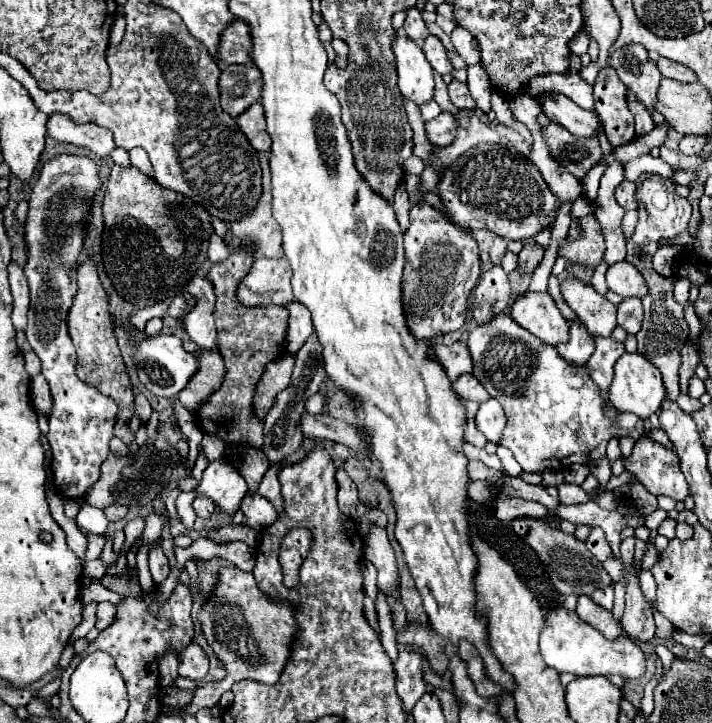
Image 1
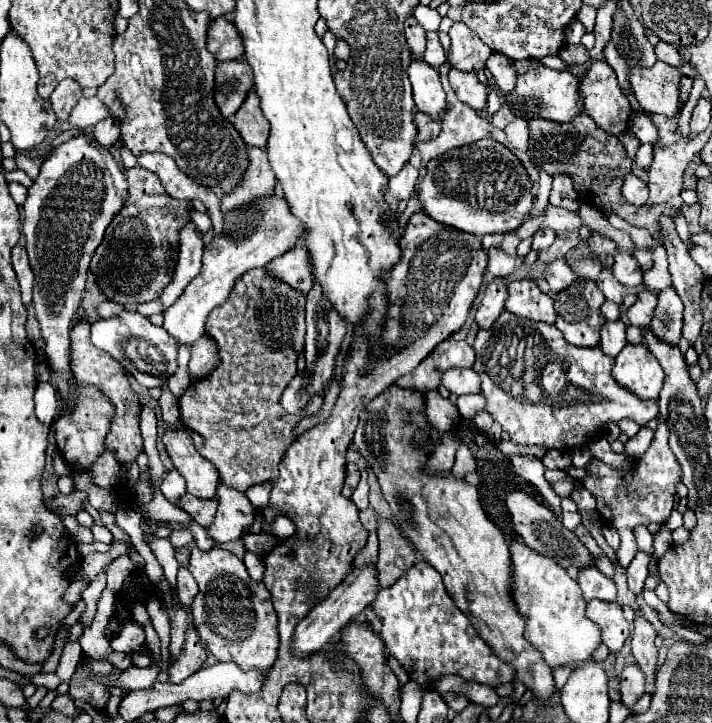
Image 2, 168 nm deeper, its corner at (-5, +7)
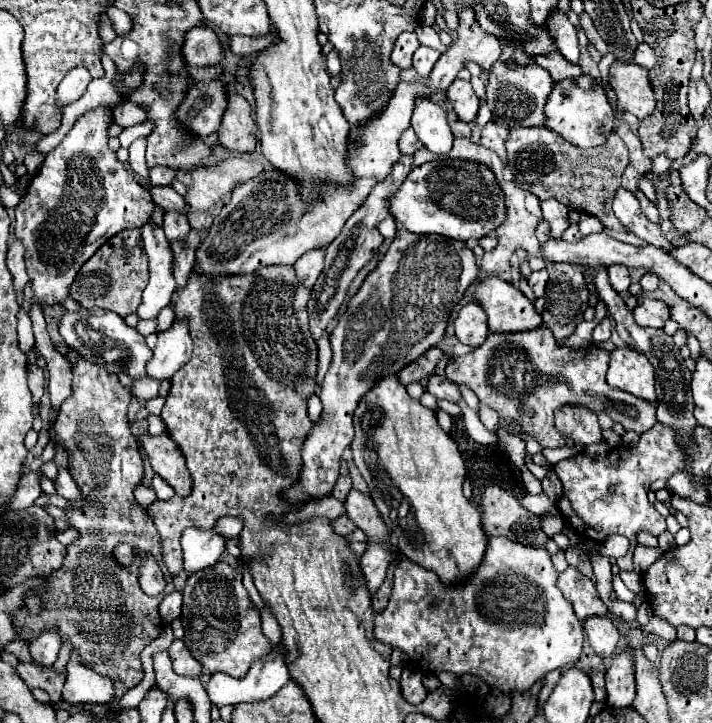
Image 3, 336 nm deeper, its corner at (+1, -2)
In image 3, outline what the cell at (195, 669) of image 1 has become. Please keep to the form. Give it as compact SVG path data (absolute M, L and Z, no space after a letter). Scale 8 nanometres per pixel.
M174 638L172 646L168 648L170 652L170 658L172 658L172 666L174 666L174 672L180 674L180 676L200 676L202 674L202 664L198 660L192 658L192 654L186 650L184 642Z

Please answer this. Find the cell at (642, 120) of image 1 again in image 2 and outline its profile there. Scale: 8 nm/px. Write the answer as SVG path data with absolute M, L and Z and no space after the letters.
M612 41L606 43L606 47L604 47L604 57L606 57L606 63L614 69L620 87L622 87L622 89L630 89L630 81L628 81L628 71L630 71L630 67L628 67L626 61L618 55L618 51L616 51L616 47L614 47Z

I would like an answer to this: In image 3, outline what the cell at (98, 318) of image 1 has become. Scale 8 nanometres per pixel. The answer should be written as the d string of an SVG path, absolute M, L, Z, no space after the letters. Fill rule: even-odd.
M70 350L68 362L72 364L72 374L74 374L72 396L62 402L60 416L50 432L70 452L70 470L72 470L76 484L82 490L82 496L84 496L82 502L76 502L66 510L68 526L76 528L80 532L80 538L68 546L64 566L60 570L56 570L54 574L50 574L48 594L44 594L40 590L42 602L44 602L44 612L40 616L32 618L32 616L24 614L22 610L18 610L16 624L26 626L34 634L40 632L42 626L58 624L60 632L62 632L62 640L68 640L72 644L72 648L80 650L82 664L86 664L88 668L92 668L104 676L110 676L114 680L116 698L120 698L126 690L140 684L140 680L144 678L140 652L154 638L158 638L158 634L162 632L158 604L166 594L170 594L174 590L174 582L168 576L168 590L164 590L160 596L144 594L140 588L140 582L138 582L140 564L142 564L144 556L150 554L156 558L158 564L162 564L162 540L160 540L160 534L158 534L152 518L148 516L148 512L144 508L140 508L140 504L132 496L132 490L136 488L136 484L140 484L140 480L144 476L138 442L136 442L136 438L130 430L130 422L126 418L126 408L128 408L132 394L128 388L124 388L120 384L116 374L108 374L102 366L90 364L80 352ZM118 542L128 542L136 550L134 562L130 568L118 566L112 556L112 548Z

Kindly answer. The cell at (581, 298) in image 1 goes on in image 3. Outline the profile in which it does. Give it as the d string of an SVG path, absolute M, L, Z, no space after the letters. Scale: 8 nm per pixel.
M540 270L540 272L532 272L528 276L528 284L534 290L536 296L544 296L546 284L548 284L548 270Z

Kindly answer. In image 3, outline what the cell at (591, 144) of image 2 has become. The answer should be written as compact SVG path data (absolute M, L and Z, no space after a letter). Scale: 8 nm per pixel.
M546 126L516 128L510 130L506 138L506 150L508 164L520 188L530 190L540 200L556 198L570 210L596 216L606 228L626 232L626 226L622 226L612 212L612 194L620 188L620 176L628 166L628 148L614 130L606 144L582 150Z

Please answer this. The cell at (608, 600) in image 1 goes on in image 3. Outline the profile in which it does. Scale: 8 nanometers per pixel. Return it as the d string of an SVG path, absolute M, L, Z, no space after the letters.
M570 566L566 572L560 574L558 588L572 602L574 612L580 620L586 620L588 616L606 614L606 604L600 600L594 582L582 576L576 568Z

